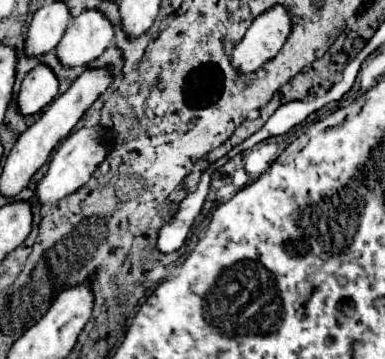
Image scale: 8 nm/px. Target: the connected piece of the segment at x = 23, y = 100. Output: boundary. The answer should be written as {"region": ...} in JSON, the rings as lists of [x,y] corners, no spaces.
{"region":[[[46,63],[36,65],[22,81],[20,93],[18,93],[18,103],[20,103],[20,113],[24,115],[34,115],[42,111],[48,103],[54,101],[58,95],[60,81],[54,75],[52,67]]]}

